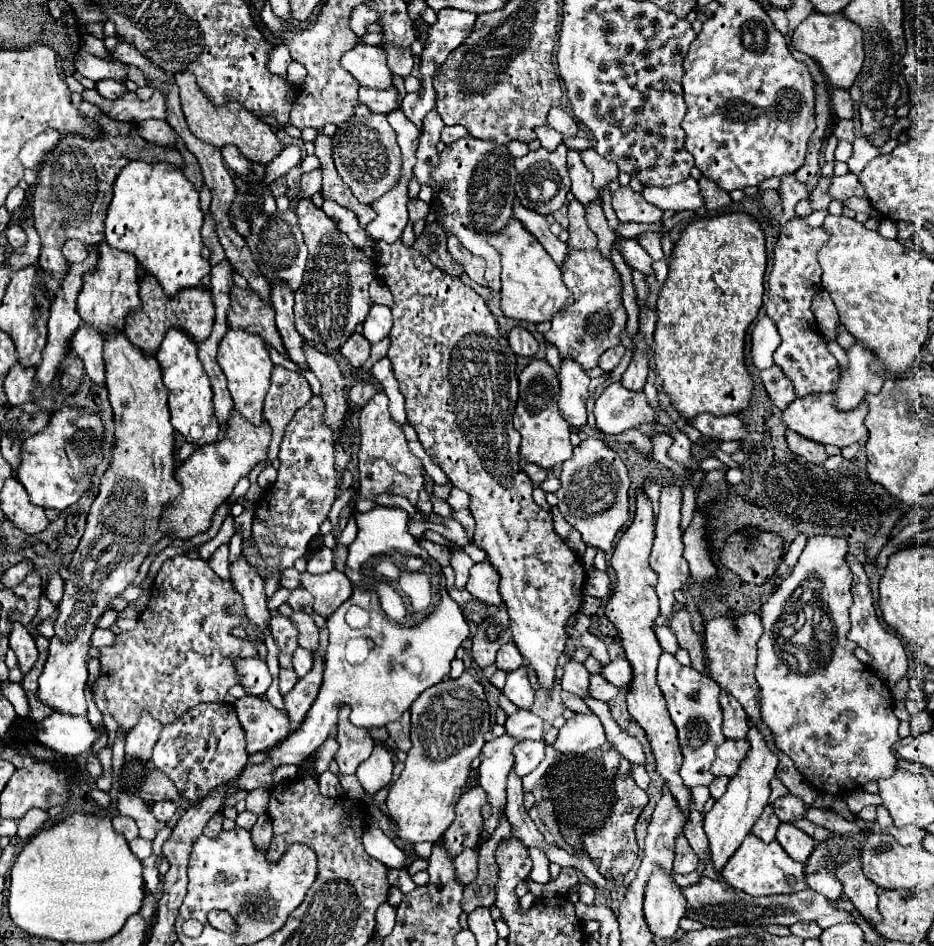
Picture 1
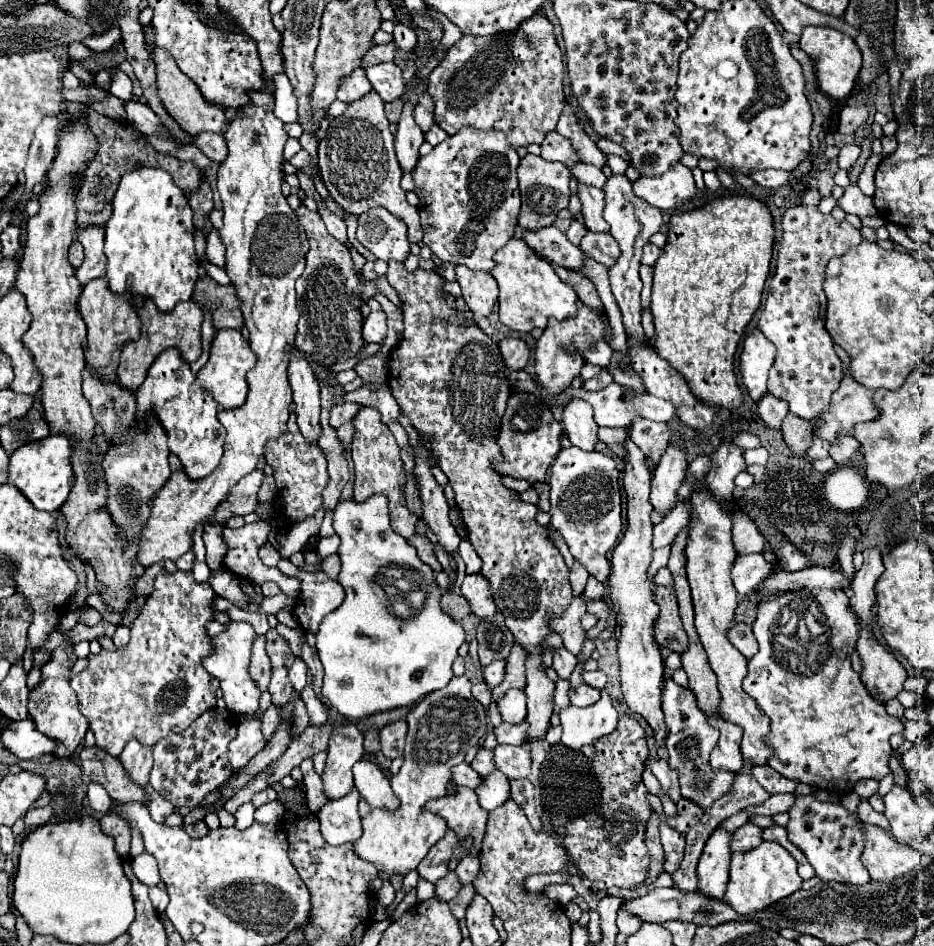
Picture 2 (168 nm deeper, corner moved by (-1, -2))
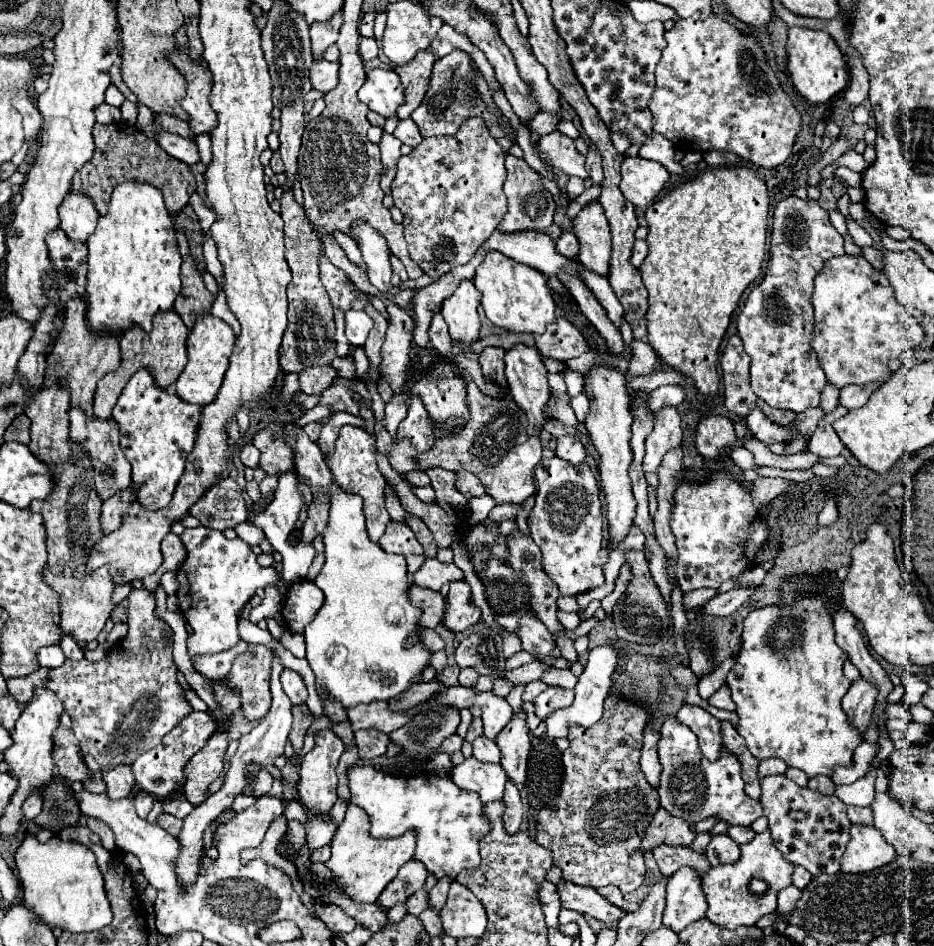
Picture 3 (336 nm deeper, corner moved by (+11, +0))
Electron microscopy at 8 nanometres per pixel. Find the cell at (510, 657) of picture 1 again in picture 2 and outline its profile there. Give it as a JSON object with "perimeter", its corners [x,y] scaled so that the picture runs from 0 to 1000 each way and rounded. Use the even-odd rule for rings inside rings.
{"perimeter":[[[531,698],[518,706],[516,715],[518,715],[518,721],[522,723],[522,727],[531,727],[540,719],[540,702],[542,702],[540,698]]]}

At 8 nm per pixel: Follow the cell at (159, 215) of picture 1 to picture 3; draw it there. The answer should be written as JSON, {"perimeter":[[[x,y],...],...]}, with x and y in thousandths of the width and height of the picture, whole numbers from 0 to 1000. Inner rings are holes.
{"perimeter":[[[133,192],[120,203],[116,226],[92,254],[94,340],[105,351],[131,351],[141,342],[163,349],[163,334],[182,328],[193,309],[193,264],[173,203],[158,192]]]}

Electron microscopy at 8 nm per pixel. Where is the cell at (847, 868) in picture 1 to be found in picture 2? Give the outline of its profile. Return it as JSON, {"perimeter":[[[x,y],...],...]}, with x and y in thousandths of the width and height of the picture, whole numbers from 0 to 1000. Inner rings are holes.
{"perimeter":[[[850,839],[850,844],[850,852],[846,852],[844,856],[844,888],[861,901],[863,909],[874,920],[876,928],[910,932],[916,937],[931,932],[929,920],[921,911],[921,903],[925,899],[925,879],[916,860],[910,860],[899,848],[878,848],[872,839]]]}

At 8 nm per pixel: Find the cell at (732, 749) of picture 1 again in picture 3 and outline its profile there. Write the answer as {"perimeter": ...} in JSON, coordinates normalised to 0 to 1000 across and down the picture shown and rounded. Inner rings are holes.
{"perimeter":[[[732,744],[724,759],[732,763],[749,784],[749,795],[756,799],[760,805],[767,805],[773,795],[773,772],[771,772],[771,761],[767,761],[762,755],[758,755],[749,746],[739,746]]]}

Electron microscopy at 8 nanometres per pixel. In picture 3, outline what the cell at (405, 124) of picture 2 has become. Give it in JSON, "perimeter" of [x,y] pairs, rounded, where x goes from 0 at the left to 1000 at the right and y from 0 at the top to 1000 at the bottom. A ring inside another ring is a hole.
{"perimeter":[[[411,140],[409,148],[407,148],[407,161],[409,161],[409,201],[415,205],[418,203],[418,195],[422,190],[424,184],[424,169],[428,167],[428,154],[430,150],[424,148],[422,142]]]}

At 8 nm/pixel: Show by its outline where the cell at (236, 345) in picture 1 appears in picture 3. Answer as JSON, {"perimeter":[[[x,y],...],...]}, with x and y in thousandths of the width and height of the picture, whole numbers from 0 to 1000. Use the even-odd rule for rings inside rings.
{"perimeter":[[[218,332],[218,334],[212,334],[199,366],[201,366],[201,385],[195,391],[193,400],[188,402],[188,416],[197,425],[221,429],[233,419],[236,406],[240,402],[240,393],[244,389],[244,378],[248,376],[253,366],[253,353],[240,338],[229,336],[227,332]]]}

